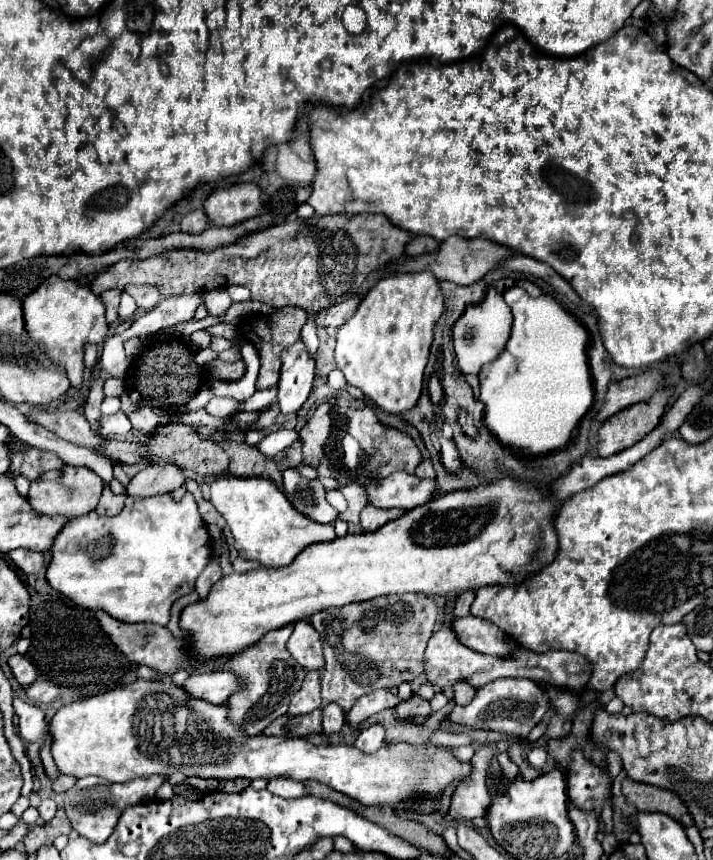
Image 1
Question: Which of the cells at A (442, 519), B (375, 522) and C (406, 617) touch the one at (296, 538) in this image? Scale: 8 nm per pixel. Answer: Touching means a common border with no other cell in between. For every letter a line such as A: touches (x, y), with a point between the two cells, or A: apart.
A: touches (298, 555)
B: apart
C: apart

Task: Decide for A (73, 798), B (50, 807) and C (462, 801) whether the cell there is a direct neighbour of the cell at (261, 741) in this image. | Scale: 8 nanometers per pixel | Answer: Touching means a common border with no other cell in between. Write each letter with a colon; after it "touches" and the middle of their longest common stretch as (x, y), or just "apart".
A: touches (137, 777)
B: apart
C: touches (470, 773)

